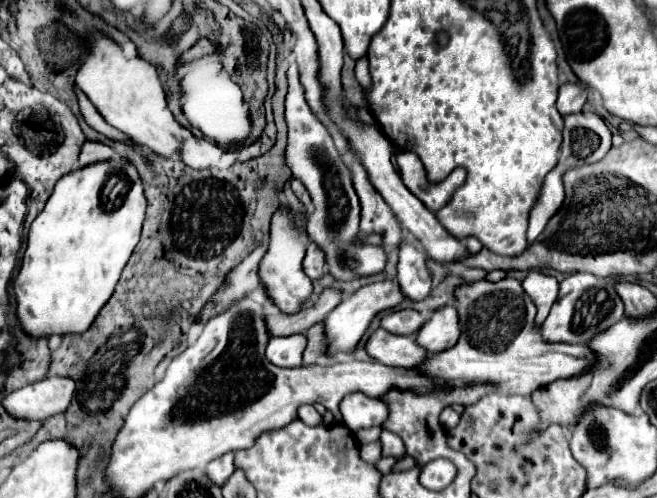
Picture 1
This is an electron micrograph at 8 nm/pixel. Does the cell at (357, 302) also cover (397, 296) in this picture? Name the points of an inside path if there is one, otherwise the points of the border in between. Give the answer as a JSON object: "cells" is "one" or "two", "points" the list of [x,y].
{"cells":"one","points":[[369,301]]}

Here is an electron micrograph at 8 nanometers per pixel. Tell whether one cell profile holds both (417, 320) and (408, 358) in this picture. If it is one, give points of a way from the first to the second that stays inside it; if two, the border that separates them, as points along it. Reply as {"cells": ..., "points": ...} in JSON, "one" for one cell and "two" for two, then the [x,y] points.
{"cells":"two","points":[[381,328],[383,328],[383,330],[386,330],[387,332],[390,332],[391,334],[413,336]]}

